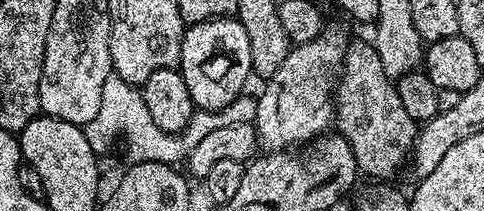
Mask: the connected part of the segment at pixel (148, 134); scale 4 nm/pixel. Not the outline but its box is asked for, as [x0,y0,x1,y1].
[83,73,257,164]

